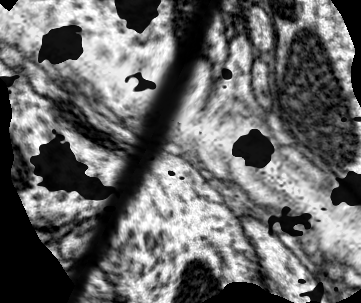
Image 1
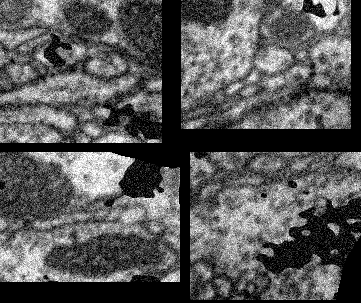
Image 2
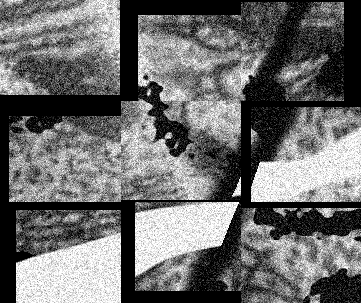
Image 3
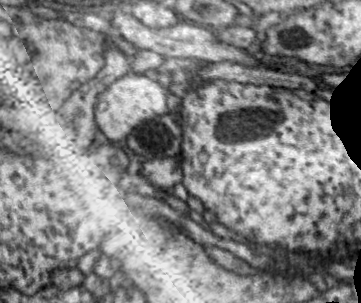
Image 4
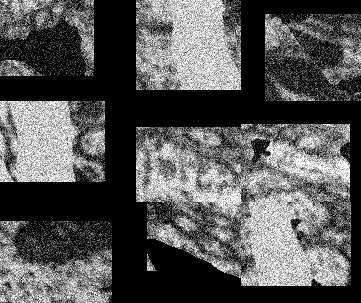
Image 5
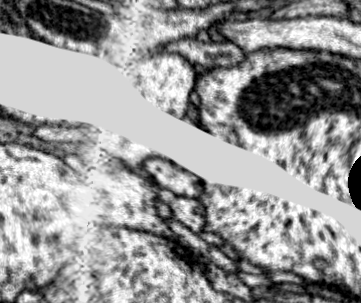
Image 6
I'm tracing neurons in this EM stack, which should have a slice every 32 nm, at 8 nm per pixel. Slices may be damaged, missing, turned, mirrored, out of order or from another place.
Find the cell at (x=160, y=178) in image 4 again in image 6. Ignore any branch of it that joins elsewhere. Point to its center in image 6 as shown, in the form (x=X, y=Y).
(x=188, y=211)

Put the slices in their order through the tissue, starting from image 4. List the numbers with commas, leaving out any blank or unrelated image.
4, 2, 3, 5, 1, 6

